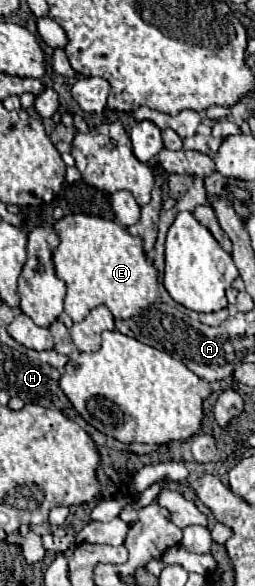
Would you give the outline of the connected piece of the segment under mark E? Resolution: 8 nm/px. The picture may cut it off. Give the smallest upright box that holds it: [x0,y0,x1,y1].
[54,214,160,322]

